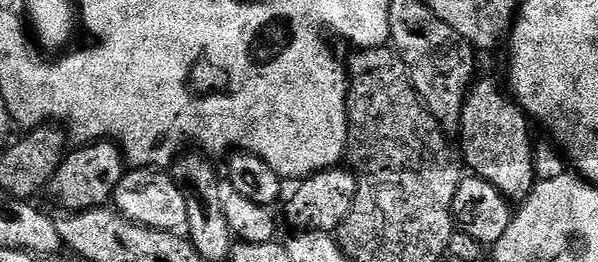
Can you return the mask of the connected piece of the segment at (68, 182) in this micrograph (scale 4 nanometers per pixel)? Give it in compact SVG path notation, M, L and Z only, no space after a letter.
M104 140L82 144L77 150L66 152L65 160L61 162L59 171L55 171L53 180L49 182L48 192L53 192L53 197L62 205L62 210L76 211L79 209L100 209L108 206L113 200L115 187L119 187L119 179L127 172L127 162L122 149L116 141Z

